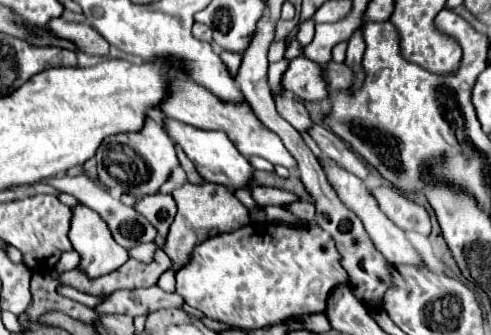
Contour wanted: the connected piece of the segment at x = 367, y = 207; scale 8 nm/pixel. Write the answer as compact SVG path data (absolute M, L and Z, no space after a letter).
M329 157L319 159L319 165L323 167L323 173L327 175L327 181L329 181L331 187L335 189L335 193L339 195L339 199L343 201L343 205L349 207L349 209L363 221L363 227L365 227L369 239L375 243L377 251L383 253L383 257L385 257L389 263L393 263L393 265L397 265L397 263L413 263L413 265L423 263L421 257L417 255L417 251L413 249L413 245L405 239L403 229L397 227L395 223L391 223L391 219L381 211L377 199L373 197L371 189L365 185L363 179L359 179L359 177L353 175L353 173L349 173L347 169L343 169L339 163L335 163L335 161L329 159Z

